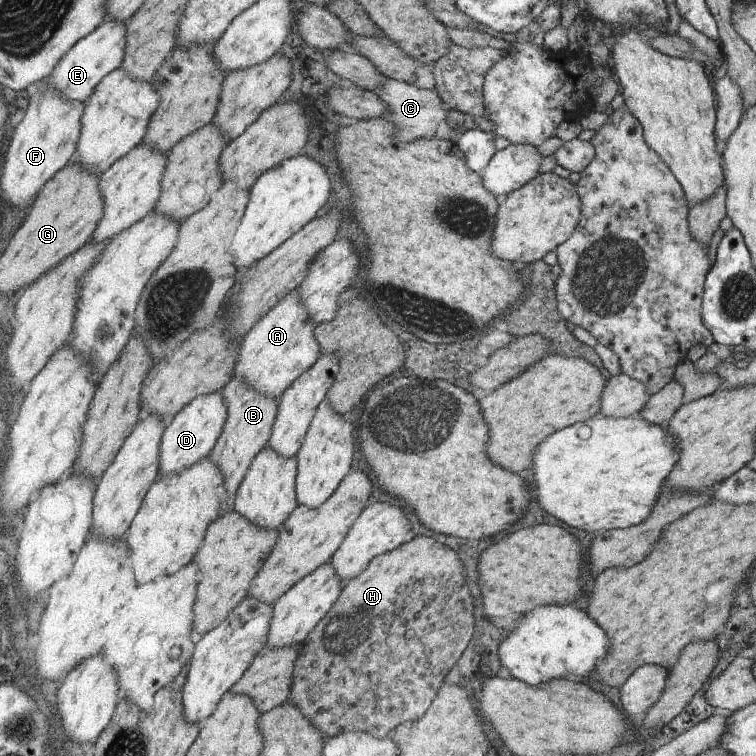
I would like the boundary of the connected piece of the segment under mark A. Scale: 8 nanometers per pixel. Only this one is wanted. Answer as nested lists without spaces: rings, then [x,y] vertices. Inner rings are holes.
[[[297,289],[269,310],[244,338],[235,375],[243,376],[257,392],[281,398],[285,391],[313,366],[321,356],[321,342],[315,336],[317,322],[309,316]]]

